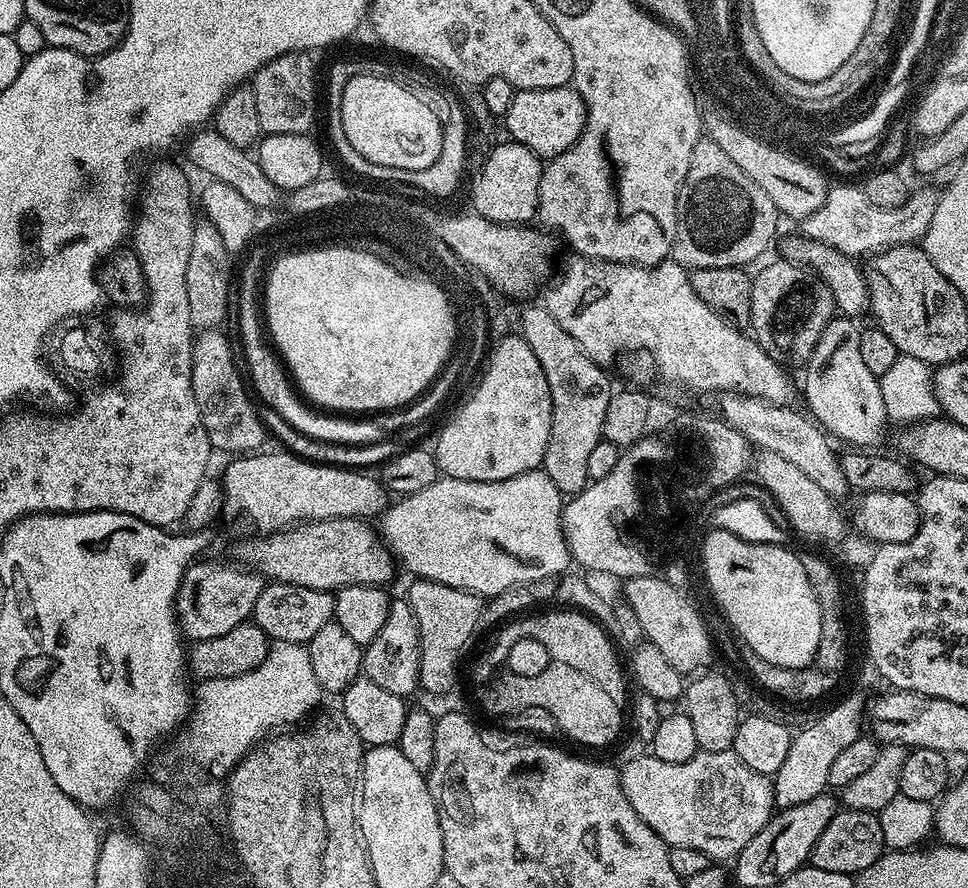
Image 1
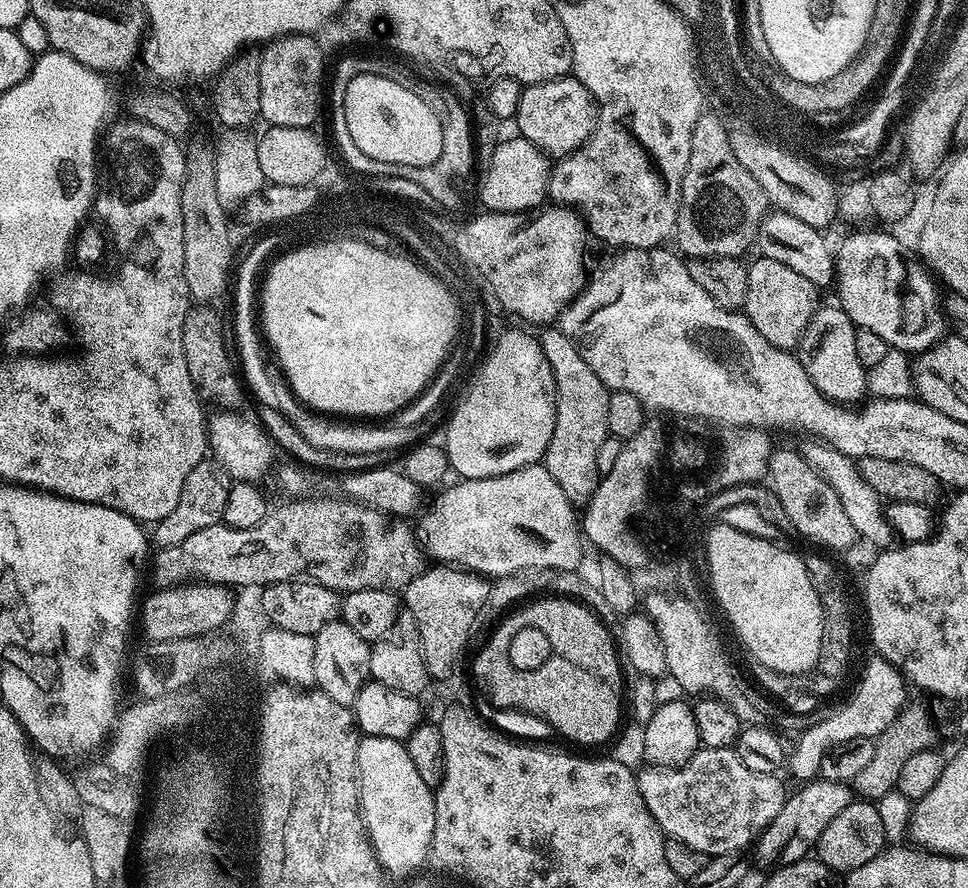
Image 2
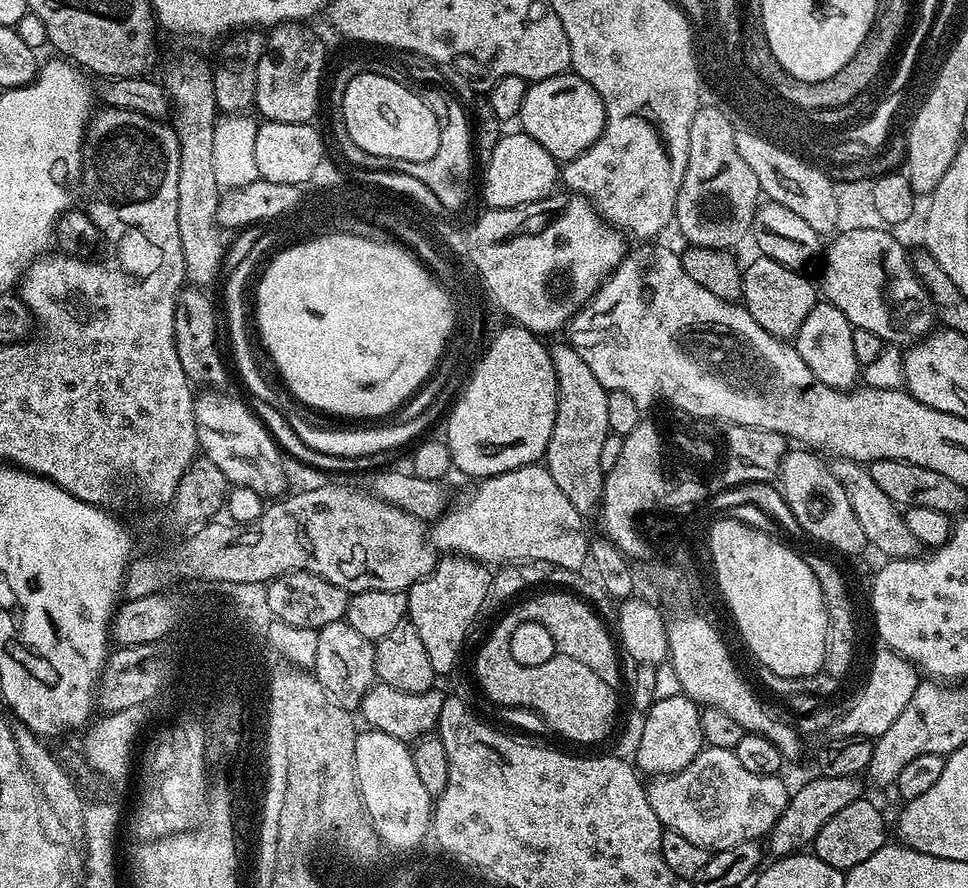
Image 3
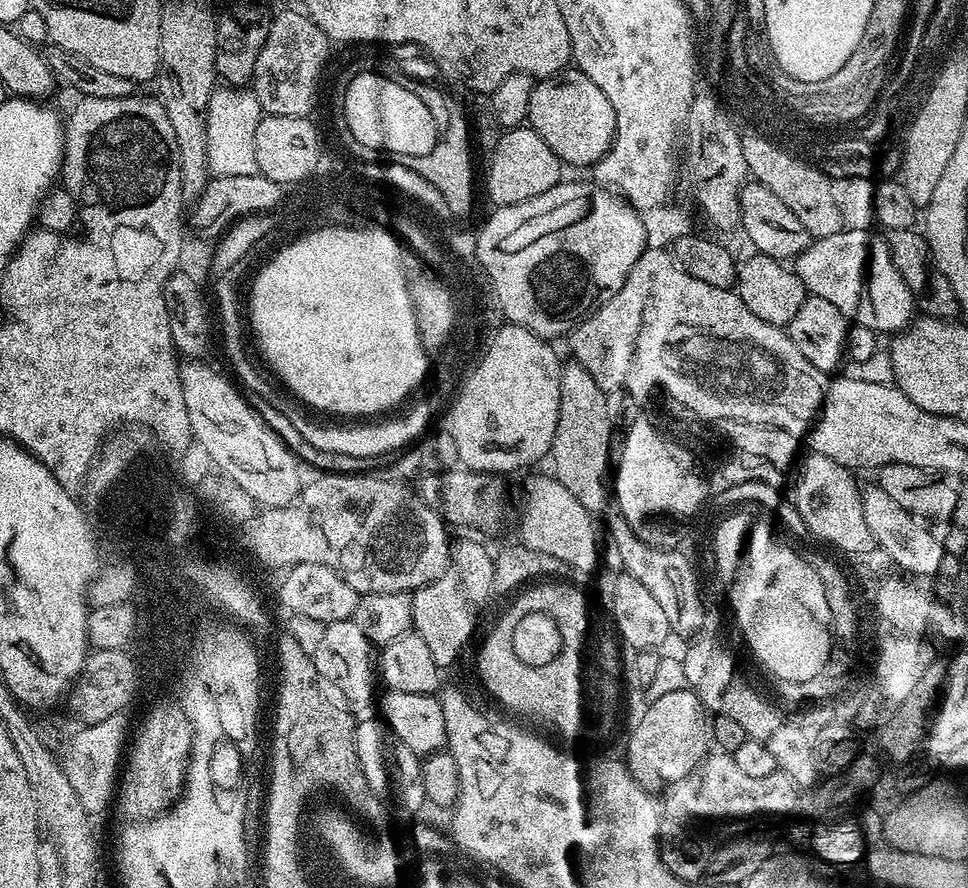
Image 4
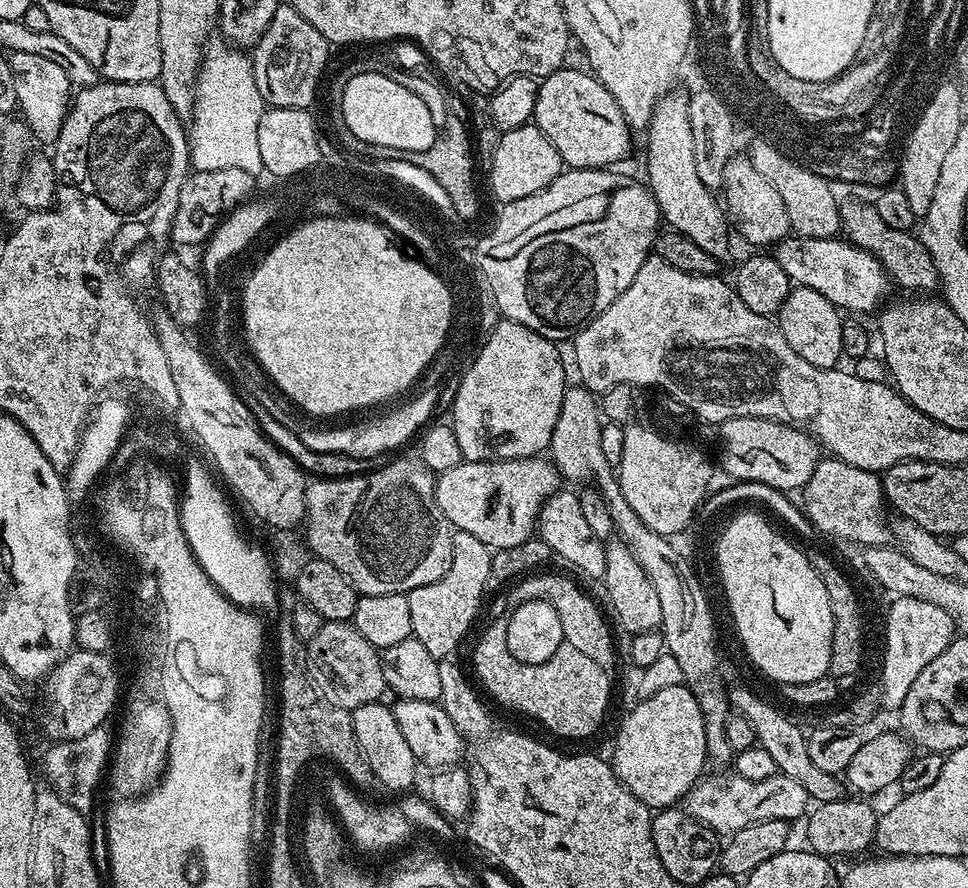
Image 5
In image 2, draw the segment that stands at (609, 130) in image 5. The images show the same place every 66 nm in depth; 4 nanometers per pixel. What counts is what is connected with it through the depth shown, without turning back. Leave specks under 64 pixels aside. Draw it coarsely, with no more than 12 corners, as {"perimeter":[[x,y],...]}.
{"perimeter":[[569,74],[527,85],[514,128],[545,156],[581,148],[596,125]]}

